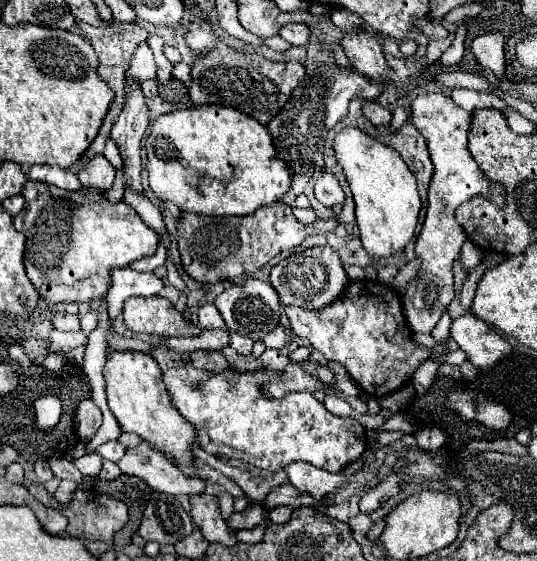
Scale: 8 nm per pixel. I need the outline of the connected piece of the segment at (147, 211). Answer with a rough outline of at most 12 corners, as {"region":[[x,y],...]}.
{"region":[[126,190],[124,202],[164,242],[166,226],[148,198]]}

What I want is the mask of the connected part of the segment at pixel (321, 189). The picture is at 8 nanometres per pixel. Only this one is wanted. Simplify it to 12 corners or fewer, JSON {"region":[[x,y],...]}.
{"region":[[324,172],[314,186],[316,198],[328,208],[344,204],[338,180]]}

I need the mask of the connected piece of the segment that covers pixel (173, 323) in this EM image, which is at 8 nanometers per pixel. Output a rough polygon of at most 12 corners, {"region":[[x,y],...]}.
{"region":[[128,298],[132,332],[198,336],[166,298]]}

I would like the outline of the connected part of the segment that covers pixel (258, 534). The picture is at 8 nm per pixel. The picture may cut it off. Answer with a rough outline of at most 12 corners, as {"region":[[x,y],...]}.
{"region":[[268,520],[252,530],[240,530],[238,542],[262,542]]}

